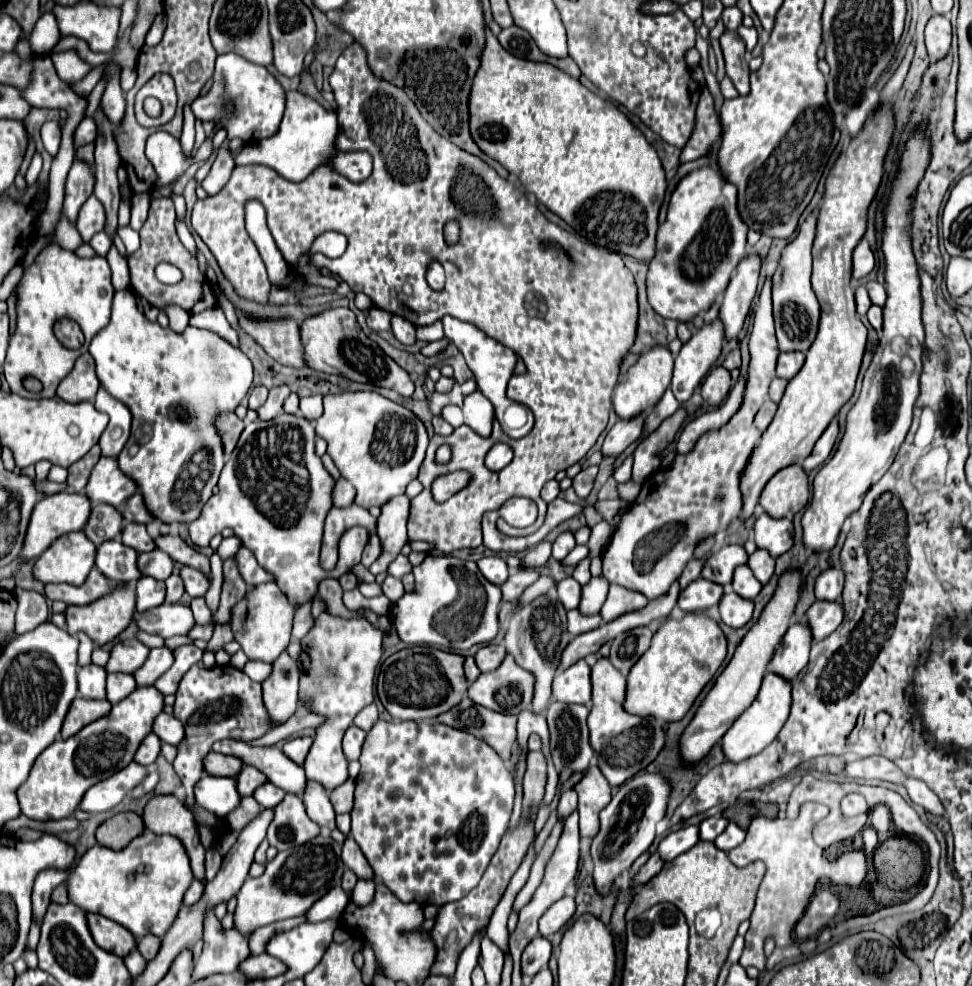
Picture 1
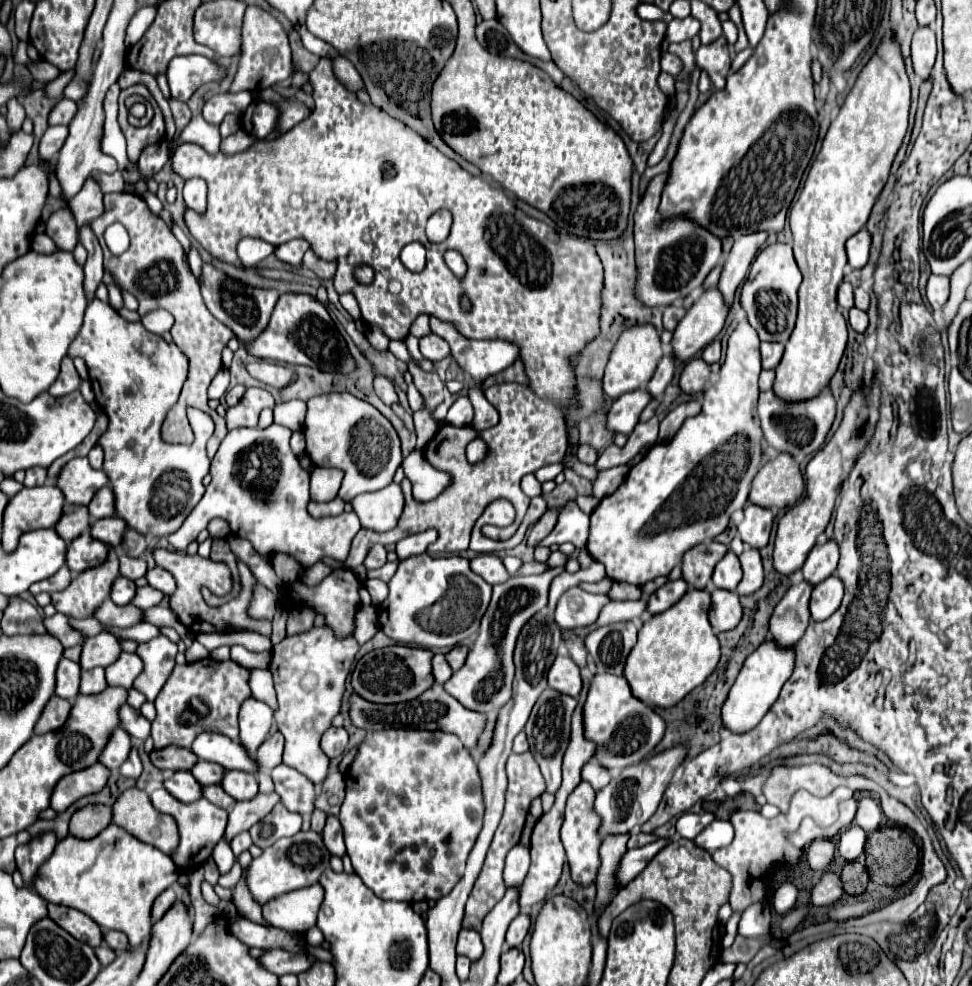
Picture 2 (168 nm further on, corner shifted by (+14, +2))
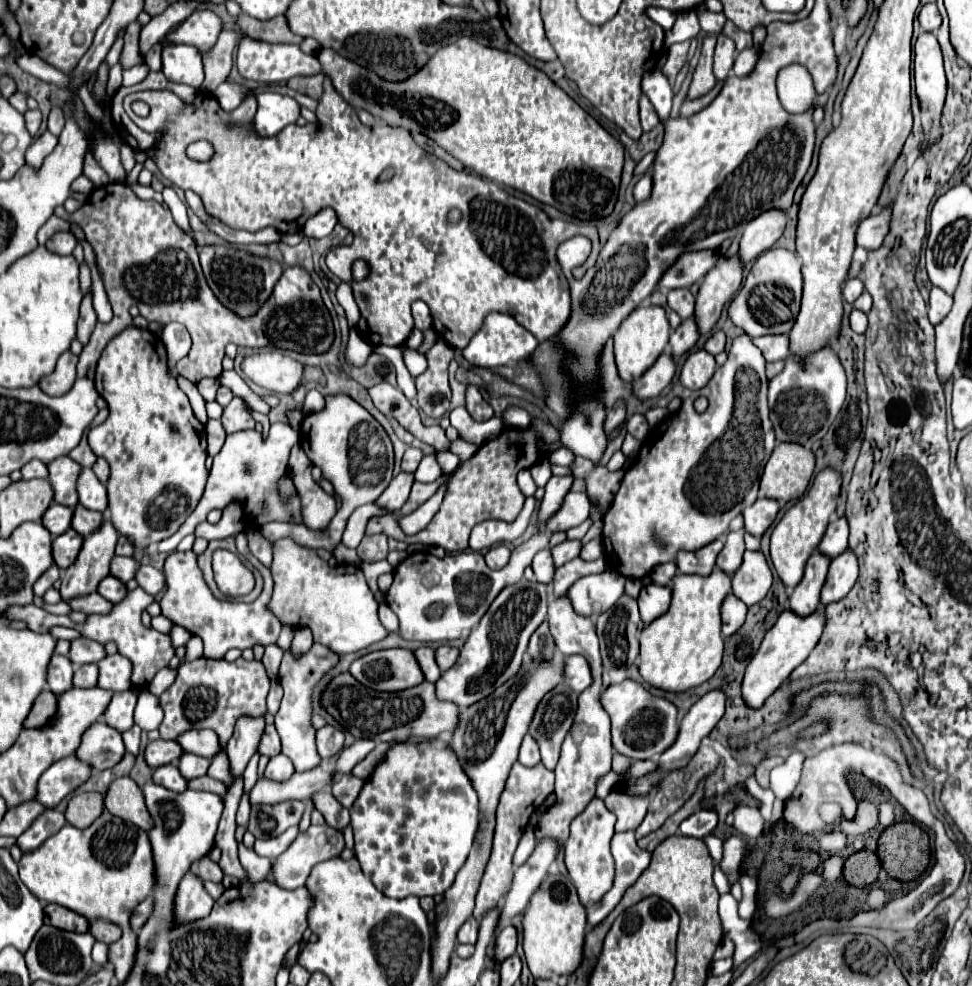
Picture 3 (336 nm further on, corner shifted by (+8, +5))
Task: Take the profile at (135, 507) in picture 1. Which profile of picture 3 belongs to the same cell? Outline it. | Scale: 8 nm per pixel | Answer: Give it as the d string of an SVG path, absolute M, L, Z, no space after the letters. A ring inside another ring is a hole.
M81 469L77 479L77 495L79 503L91 511L105 511L107 507L107 489L99 479L95 479L91 469Z

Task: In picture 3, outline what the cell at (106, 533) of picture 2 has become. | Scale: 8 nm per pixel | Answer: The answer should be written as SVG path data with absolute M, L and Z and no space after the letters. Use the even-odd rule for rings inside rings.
M77 505L73 511L73 519L71 519L71 529L75 529L81 537L91 535L91 531L95 531L101 523L101 513L99 511L87 511L83 505Z

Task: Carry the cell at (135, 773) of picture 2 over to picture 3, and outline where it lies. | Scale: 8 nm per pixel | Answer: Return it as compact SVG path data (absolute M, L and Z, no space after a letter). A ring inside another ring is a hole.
M137 725L131 727L131 731L125 731L125 733L123 733L125 749L127 749L129 753L133 753L133 755L139 753L139 733L141 733L141 729L139 729Z

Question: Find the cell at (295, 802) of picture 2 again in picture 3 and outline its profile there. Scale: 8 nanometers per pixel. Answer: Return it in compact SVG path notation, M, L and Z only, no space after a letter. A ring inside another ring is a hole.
M275 755L275 759L269 759L265 767L265 777L273 781L287 781L293 773L293 763L285 755Z

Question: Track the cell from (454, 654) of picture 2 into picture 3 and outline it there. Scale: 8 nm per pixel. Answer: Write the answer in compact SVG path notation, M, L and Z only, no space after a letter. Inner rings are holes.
M443 645L443 647L435 649L435 661L437 661L437 665L439 665L441 671L447 671L449 667L453 667L455 661L457 661L457 657L459 657L459 649L455 649L455 647Z

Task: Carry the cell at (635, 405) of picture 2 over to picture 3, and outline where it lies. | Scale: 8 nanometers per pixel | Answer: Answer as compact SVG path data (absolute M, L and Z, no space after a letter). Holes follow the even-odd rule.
M661 353L661 357L651 365L651 369L647 369L635 383L635 395L639 399L647 399L647 397L655 397L659 395L673 379L675 375L675 359L671 353Z

